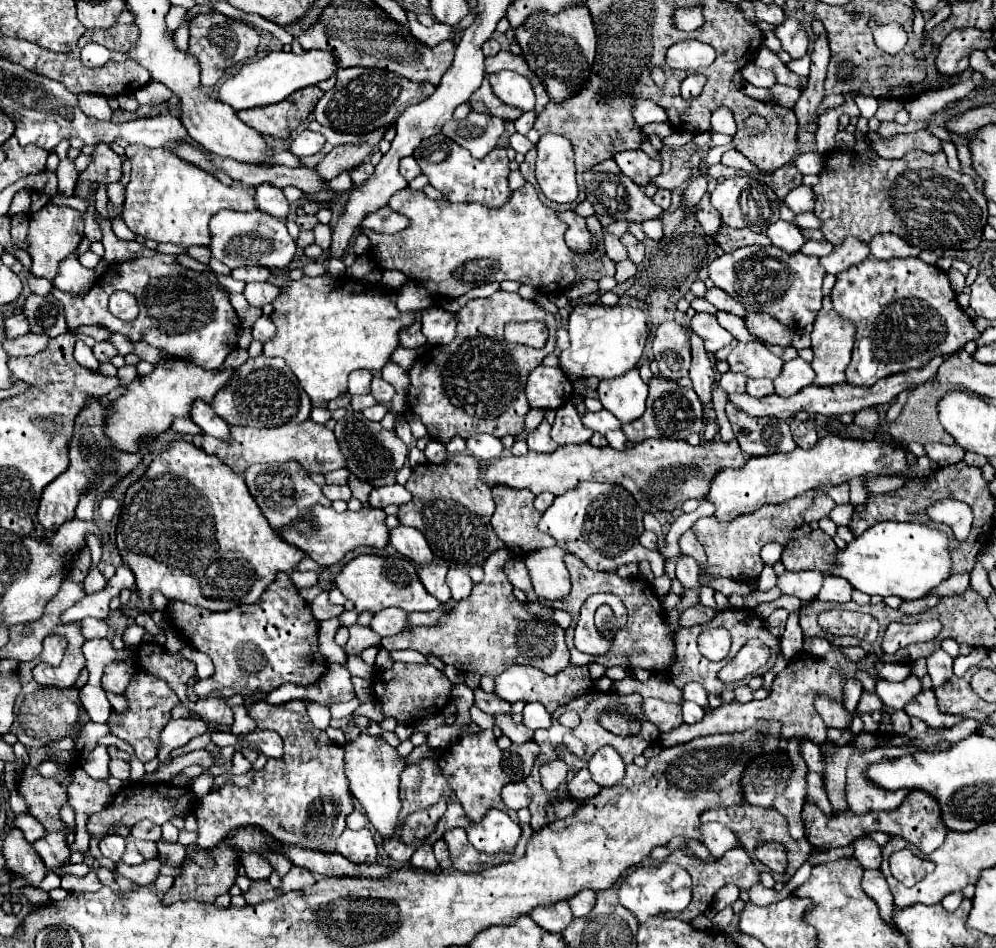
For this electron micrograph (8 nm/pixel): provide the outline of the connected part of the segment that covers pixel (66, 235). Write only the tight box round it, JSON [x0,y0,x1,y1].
[27,203,84,281]

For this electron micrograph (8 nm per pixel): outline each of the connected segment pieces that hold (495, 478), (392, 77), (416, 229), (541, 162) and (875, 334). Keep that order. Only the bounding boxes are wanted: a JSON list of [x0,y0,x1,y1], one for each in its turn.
[[485,439,747,513],[317,67,435,133],[363,183,615,297],[537,133,577,203],[831,257,979,385]]

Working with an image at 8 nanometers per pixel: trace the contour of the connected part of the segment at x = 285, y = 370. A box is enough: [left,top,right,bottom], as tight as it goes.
[209,357,311,429]

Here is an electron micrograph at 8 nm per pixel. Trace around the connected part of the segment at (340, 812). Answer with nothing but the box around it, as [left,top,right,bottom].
[197,701,355,851]

